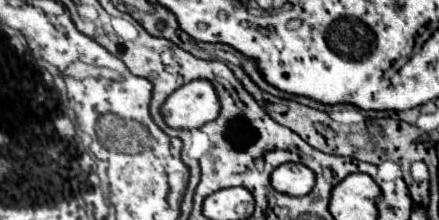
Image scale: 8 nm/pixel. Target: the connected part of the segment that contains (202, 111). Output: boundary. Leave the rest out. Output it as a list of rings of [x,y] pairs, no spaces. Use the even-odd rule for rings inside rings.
[[[195,79],[179,87],[163,105],[165,123],[173,129],[197,129],[217,119],[219,111],[217,91],[207,79]]]

